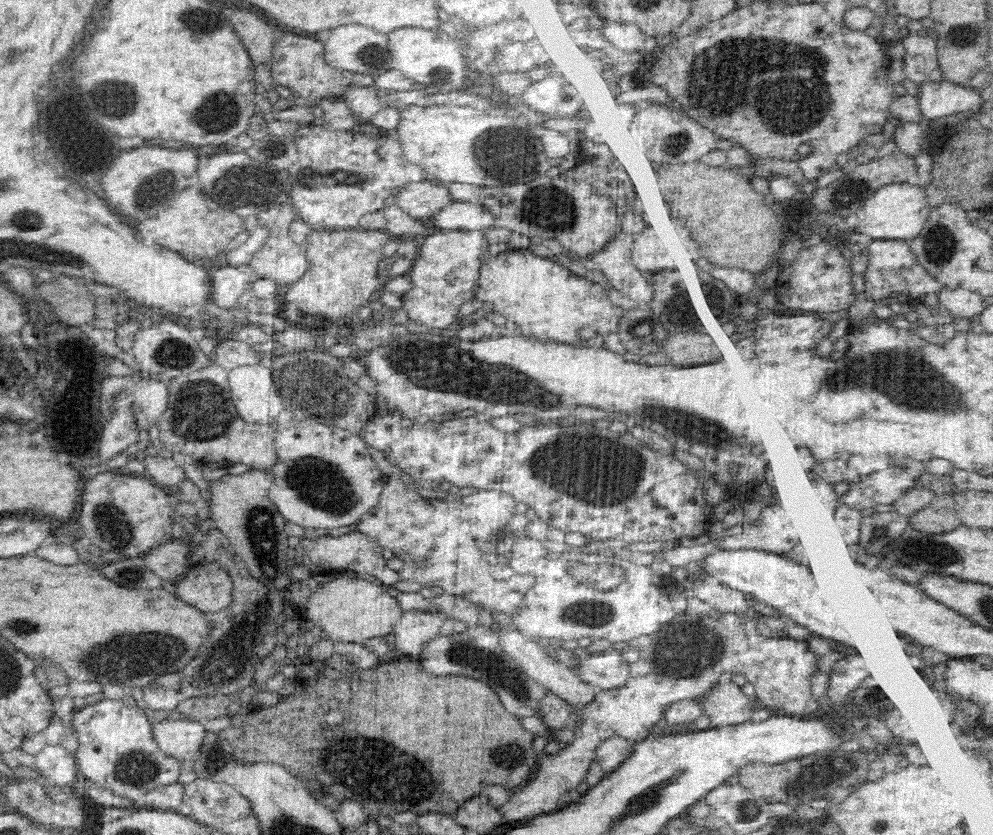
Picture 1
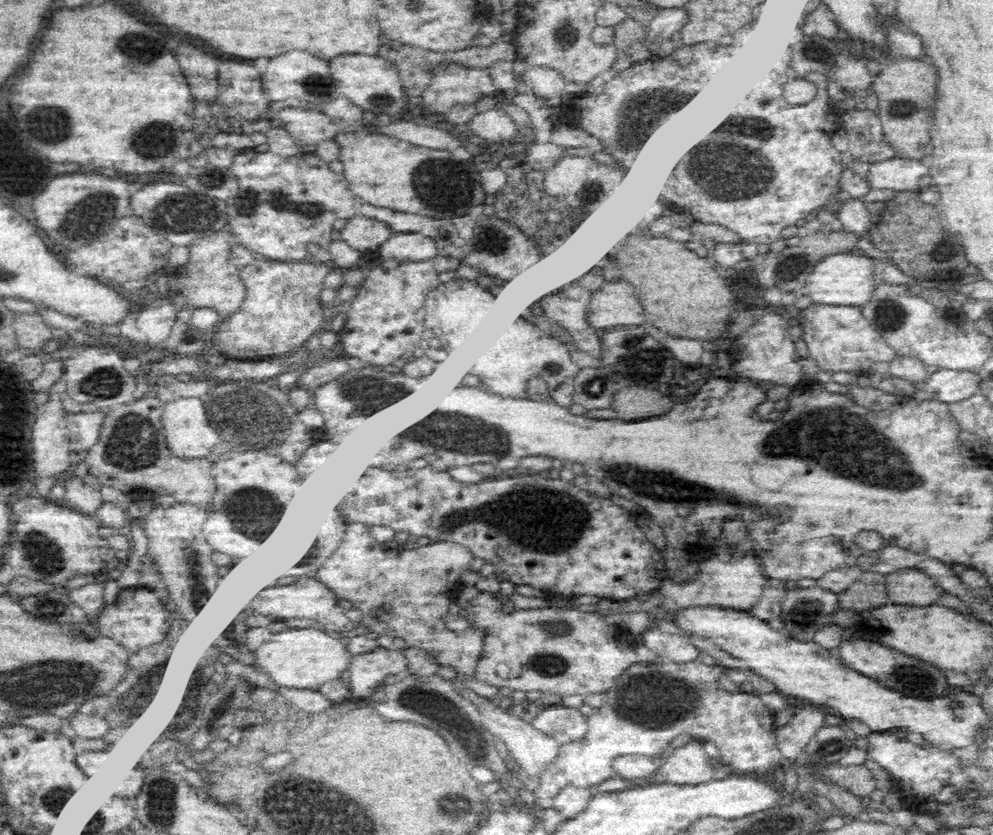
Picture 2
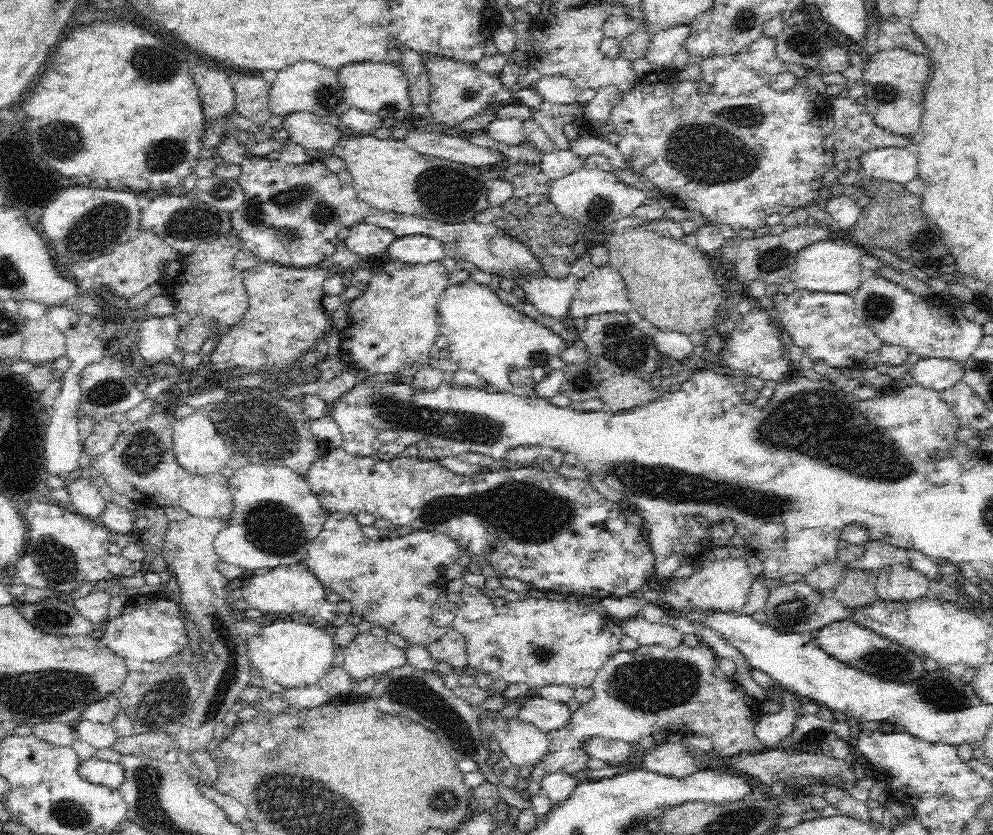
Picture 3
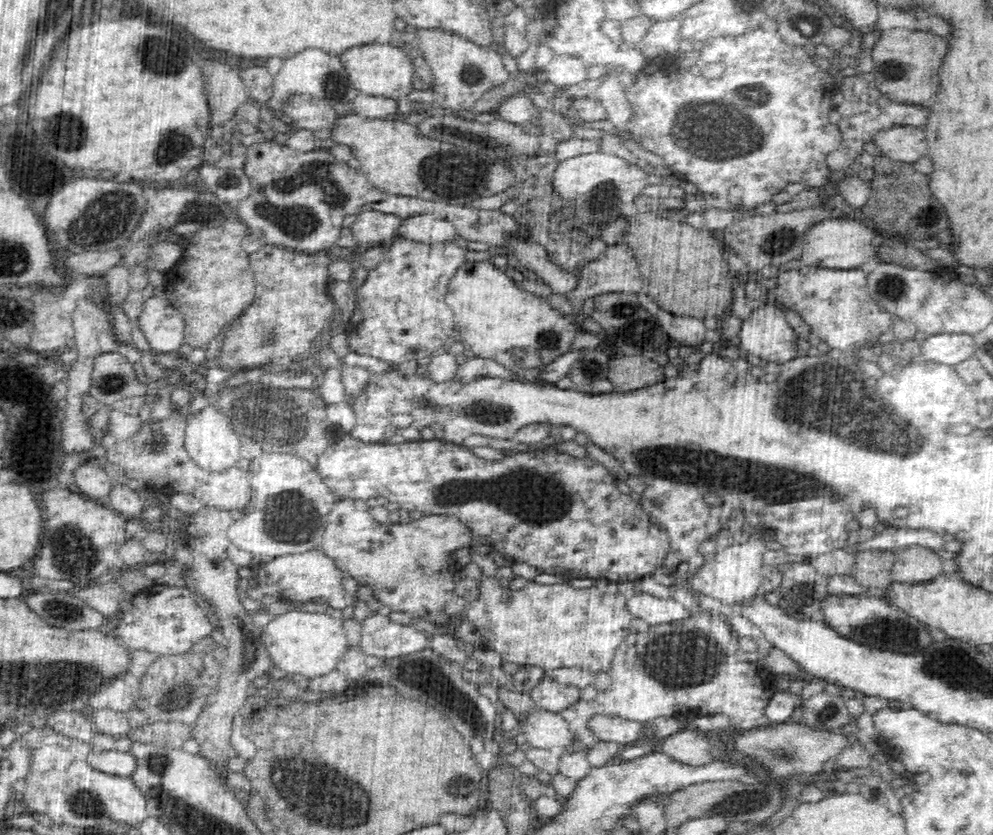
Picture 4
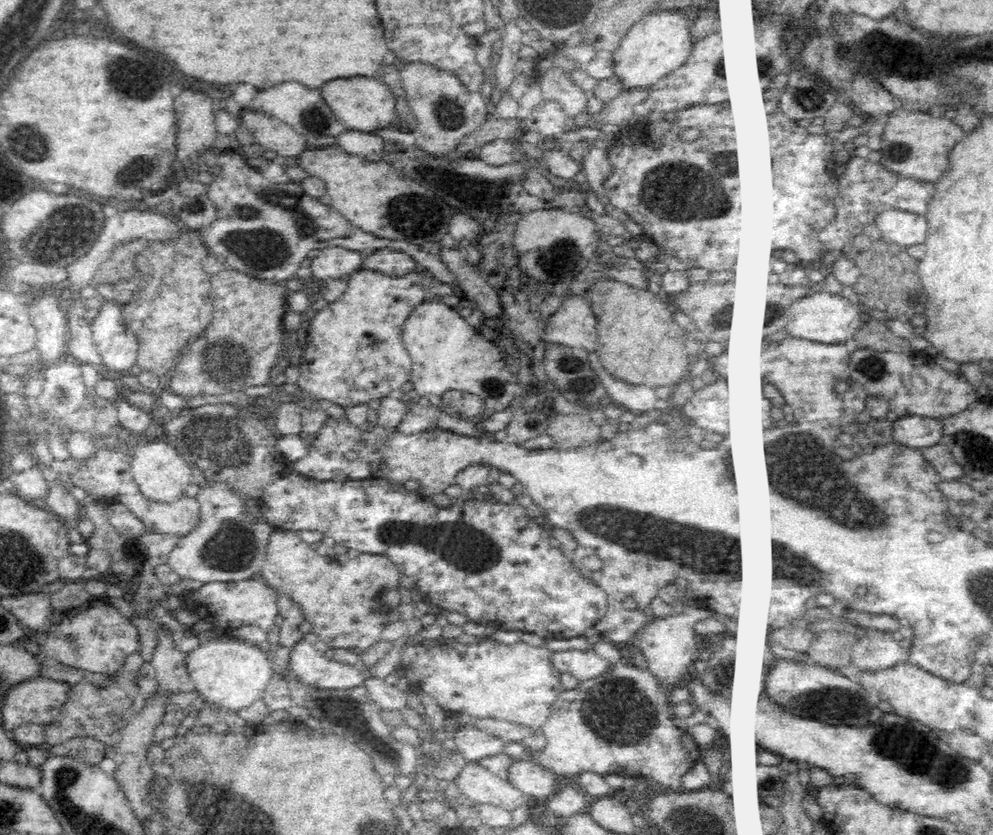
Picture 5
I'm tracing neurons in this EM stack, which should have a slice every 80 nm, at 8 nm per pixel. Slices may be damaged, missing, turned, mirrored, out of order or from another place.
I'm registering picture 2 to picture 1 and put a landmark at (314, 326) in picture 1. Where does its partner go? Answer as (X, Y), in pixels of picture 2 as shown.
(256, 355)

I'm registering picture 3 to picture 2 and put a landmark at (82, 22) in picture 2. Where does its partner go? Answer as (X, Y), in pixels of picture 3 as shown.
(96, 34)

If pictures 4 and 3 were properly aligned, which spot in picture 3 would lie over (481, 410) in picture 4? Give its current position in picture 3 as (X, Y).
(469, 427)

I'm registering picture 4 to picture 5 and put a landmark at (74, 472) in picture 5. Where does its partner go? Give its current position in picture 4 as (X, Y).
(127, 459)

